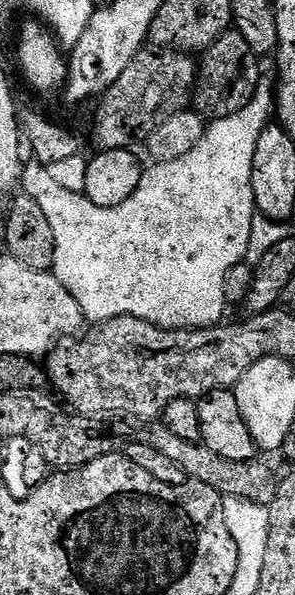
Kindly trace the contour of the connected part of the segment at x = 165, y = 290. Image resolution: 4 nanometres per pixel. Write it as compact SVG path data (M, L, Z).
M260 76L259 80L255 82L251 98L236 113L225 115L225 119L210 122L204 128L197 147L193 147L193 151L181 155L181 159L166 161L164 165L152 164L150 167L144 168L143 178L137 187L137 191L133 191L133 195L129 195L129 199L125 199L119 205L114 205L108 209L97 207L92 201L88 201L82 192L75 190L74 193L73 190L66 189L59 181L27 181L24 183L24 191L31 196L28 198L38 207L41 215L45 215L47 220L49 245L51 241L52 247L55 248L51 253L50 272L61 283L61 287L65 287L65 291L69 291L69 295L81 307L84 318L88 322L102 323L112 321L118 317L132 317L138 321L155 325L158 329L185 329L190 331L193 329L209 329L224 320L223 288L227 285L227 272L246 255L247 244L251 241L251 224L254 223L255 217L257 218L255 200L251 190L251 167L257 139L272 120L273 110L277 105L277 97L273 92L276 85L277 81L274 76Z

